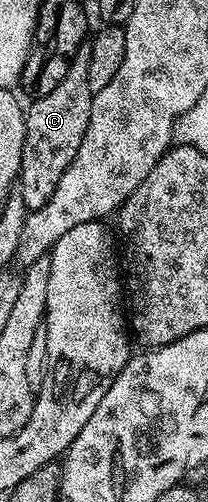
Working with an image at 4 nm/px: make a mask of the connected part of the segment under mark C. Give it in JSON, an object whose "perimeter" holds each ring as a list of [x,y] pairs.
{"perimeter":[[[85,45],[72,56],[66,77],[62,77],[50,93],[35,96],[32,104],[27,104],[24,116],[26,137],[22,145],[18,189],[29,211],[42,209],[42,205],[54,197],[54,189],[58,189],[62,173],[66,173],[70,161],[74,161],[74,153],[78,153],[78,145],[82,145],[82,137],[86,137],[93,94],[90,89],[90,46]]]}

